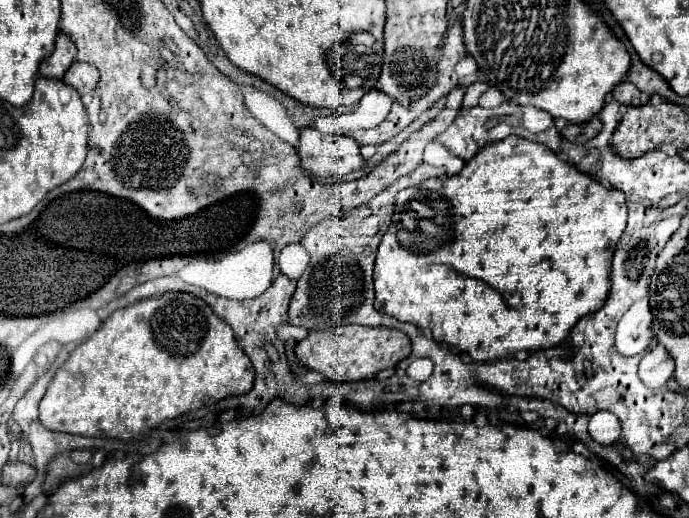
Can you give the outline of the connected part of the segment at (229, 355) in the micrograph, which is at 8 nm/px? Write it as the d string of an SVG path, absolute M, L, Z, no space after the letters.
M165 293L161 299L145 299L115 311L91 339L81 343L55 373L41 405L39 419L45 427L59 433L83 437L107 437L139 441L163 421L175 419L203 405L251 391L255 379L249 357L237 347L233 329L217 321L205 301L189 293Z

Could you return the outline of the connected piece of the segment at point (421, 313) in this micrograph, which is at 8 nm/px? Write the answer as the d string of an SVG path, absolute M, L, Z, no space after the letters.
M509 137L501 143L493 143L493 147L483 147L481 155L475 155L469 163L465 163L463 171L453 177L429 179L417 187L409 187L399 191L395 203L395 215L389 231L385 233L377 259L375 259L375 307L403 323L413 323L419 329L431 329L431 335L437 343L447 343L457 347L461 353L467 353L473 361L491 361L511 357L517 351L541 351L549 347L559 347L567 343L567 337L573 325L603 307L611 289L611 259L617 247L621 233L627 223L627 207L625 195L617 189L607 189L589 175L581 173L577 167L561 161L553 151L545 145L527 141L521 137Z

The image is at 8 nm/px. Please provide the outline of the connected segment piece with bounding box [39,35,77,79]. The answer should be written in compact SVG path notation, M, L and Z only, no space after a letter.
M59 35L57 43L55 43L55 51L51 57L47 57L41 63L39 75L47 77L47 79L63 79L65 71L75 61L75 53L77 53L77 49L73 47L73 43L69 43L69 39L65 39L65 35Z

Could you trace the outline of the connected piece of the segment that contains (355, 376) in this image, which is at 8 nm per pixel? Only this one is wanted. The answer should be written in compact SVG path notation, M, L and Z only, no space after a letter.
M345 325L327 331L309 331L309 335L295 347L297 359L311 371L321 373L335 383L373 379L379 371L395 367L399 361L411 355L411 341L397 329Z

